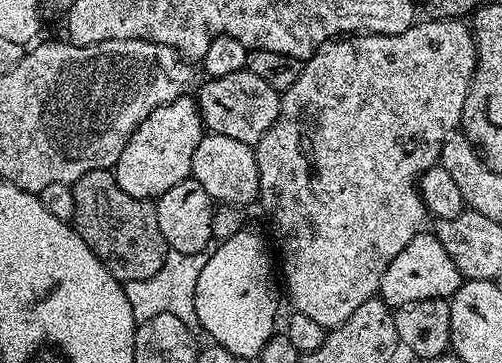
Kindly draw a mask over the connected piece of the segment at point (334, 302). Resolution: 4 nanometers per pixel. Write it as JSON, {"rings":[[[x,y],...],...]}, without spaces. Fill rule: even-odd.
{"rings":[[[434,18],[426,21],[427,22],[418,21],[411,28],[407,28],[398,34],[367,34],[361,32],[356,36],[341,36],[336,40],[324,42],[311,57],[304,59],[299,80],[295,80],[295,84],[291,84],[291,88],[287,88],[281,94],[281,107],[279,108],[279,116],[275,120],[275,124],[255,143],[258,162],[259,205],[261,204],[262,208],[265,209],[265,214],[269,217],[270,224],[273,225],[273,234],[277,237],[277,246],[282,250],[281,266],[279,262],[279,270],[280,273],[281,270],[285,273],[285,286],[289,289],[290,300],[293,301],[292,309],[304,314],[304,316],[309,316],[312,320],[315,320],[317,324],[326,328],[332,328],[339,324],[343,324],[349,319],[351,312],[355,312],[355,308],[359,308],[359,304],[363,304],[363,300],[374,297],[374,295],[380,291],[383,272],[387,272],[387,264],[391,264],[391,260],[395,260],[395,256],[399,256],[399,252],[403,252],[403,248],[407,248],[407,244],[411,244],[411,240],[415,240],[415,236],[426,229],[425,218],[427,219],[427,211],[419,193],[419,183],[421,178],[431,167],[438,165],[443,144],[448,138],[451,138],[454,134],[458,133],[461,124],[463,104],[467,104],[467,92],[471,88],[471,80],[473,79],[475,68],[477,67],[477,49],[475,48],[472,29],[470,29],[464,21],[456,18]],[[305,137],[314,138],[314,140],[317,141],[310,144],[309,150],[304,150],[304,148],[297,143],[303,141]]]}

